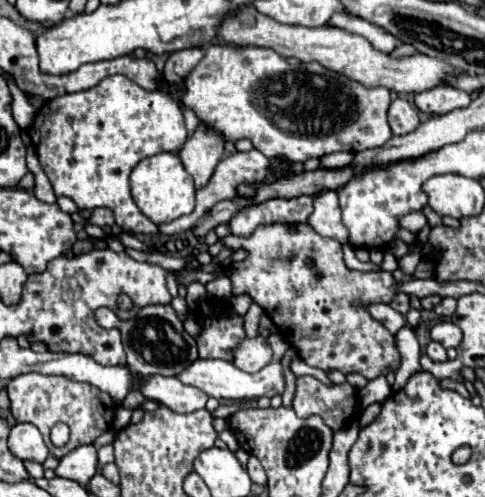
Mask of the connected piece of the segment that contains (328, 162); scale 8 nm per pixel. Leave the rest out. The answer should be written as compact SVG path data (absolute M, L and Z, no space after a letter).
M352 152L328 154L322 158L322 168L342 168L342 166L348 166L352 162L352 158L354 158Z

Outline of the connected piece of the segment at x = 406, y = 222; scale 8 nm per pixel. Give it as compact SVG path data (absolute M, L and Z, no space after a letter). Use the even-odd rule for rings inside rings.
M412 212L412 214L406 214L404 218L400 218L400 226L410 232L418 232L420 226L424 226L424 220L426 220L426 216L422 212Z

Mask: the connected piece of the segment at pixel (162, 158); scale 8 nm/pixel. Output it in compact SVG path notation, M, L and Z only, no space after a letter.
M162 152L138 162L138 166L130 174L130 186L132 186L132 198L136 206L154 224L172 222L174 218L190 214L196 204L196 188L192 176L184 170L180 158L176 158L176 154L172 152Z

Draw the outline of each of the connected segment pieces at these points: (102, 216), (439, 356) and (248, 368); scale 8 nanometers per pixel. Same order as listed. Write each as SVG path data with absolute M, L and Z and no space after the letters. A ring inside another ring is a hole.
M96 208L88 222L96 224L96 226L110 226L110 224L114 224L114 214L108 208Z
M430 342L430 344L428 344L428 348L426 348L426 356L432 358L434 362L444 362L444 360L448 360L448 356L446 356L446 348L444 348L442 344L438 344L438 342Z
M258 336L254 340L246 338L234 356L234 366L244 372L258 372L272 360L272 348L264 336Z

